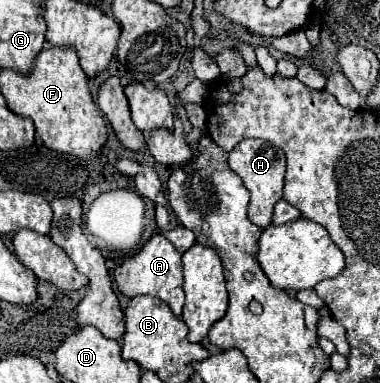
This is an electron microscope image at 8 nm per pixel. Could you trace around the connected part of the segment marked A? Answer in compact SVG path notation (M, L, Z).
M154 235L144 247L144 251L138 255L128 257L122 261L116 271L114 271L114 281L120 289L122 295L134 297L134 295L150 295L150 297L160 297L170 311L180 317L182 315L182 305L184 305L184 291L182 291L183 275L181 254L176 251L174 245L164 237L164 235Z

